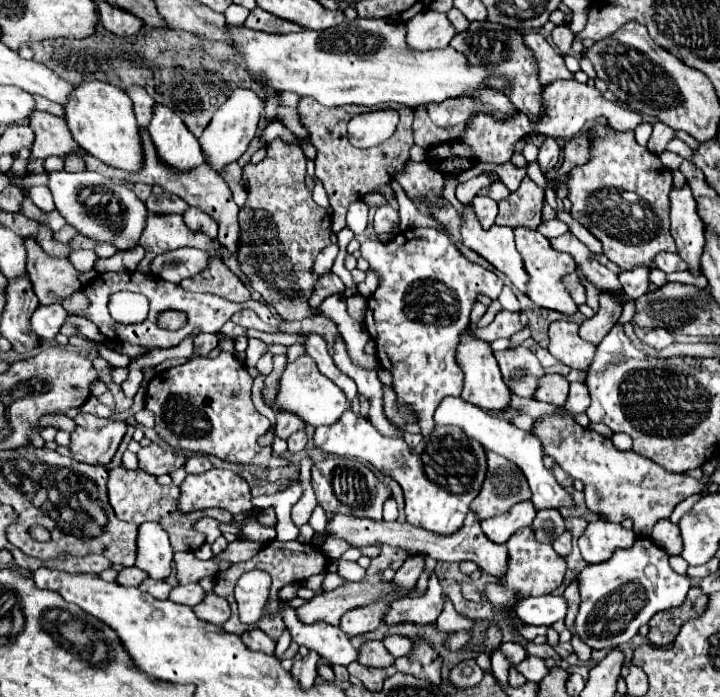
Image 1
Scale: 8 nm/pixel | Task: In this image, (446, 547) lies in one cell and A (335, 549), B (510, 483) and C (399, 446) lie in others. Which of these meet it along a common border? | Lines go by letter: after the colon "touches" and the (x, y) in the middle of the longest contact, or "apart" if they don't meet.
A: touches (341, 539)
B: touches (475, 513)
C: touches (437, 533)

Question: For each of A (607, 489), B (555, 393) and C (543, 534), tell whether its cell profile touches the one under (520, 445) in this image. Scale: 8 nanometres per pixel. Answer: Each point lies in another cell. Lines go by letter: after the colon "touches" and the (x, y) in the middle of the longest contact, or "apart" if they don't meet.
A: touches (538, 441)
B: apart
C: touches (547, 508)

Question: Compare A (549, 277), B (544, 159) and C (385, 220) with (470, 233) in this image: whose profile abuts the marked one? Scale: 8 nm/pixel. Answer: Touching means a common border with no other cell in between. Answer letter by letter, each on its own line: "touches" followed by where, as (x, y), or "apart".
A: touches (521, 259)
B: apart
C: apart

